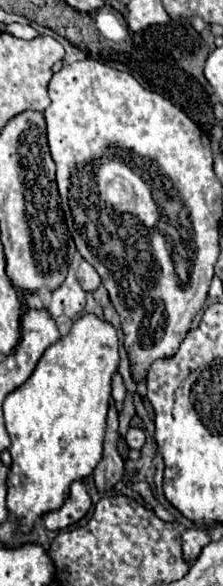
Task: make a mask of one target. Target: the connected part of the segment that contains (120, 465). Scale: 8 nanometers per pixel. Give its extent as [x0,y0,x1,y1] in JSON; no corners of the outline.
[94,401,124,493]

